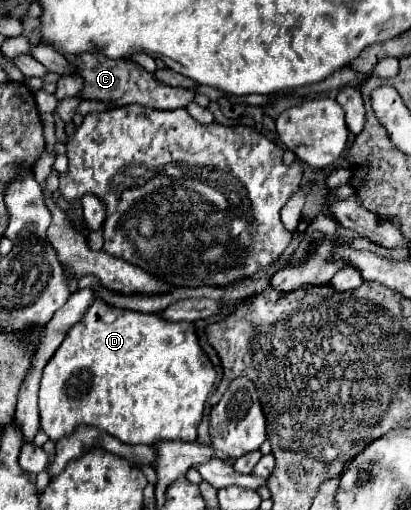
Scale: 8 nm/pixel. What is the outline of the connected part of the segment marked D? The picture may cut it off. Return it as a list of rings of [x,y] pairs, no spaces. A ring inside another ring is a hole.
[[[95,299],[85,313],[87,315],[69,329],[63,343],[43,369],[38,405],[41,429],[49,439],[57,441],[79,425],[93,425],[129,445],[153,445],[161,439],[195,441],[205,401],[217,377],[211,359],[197,341],[195,325],[189,321],[171,323],[155,313],[113,307],[103,299]]]

